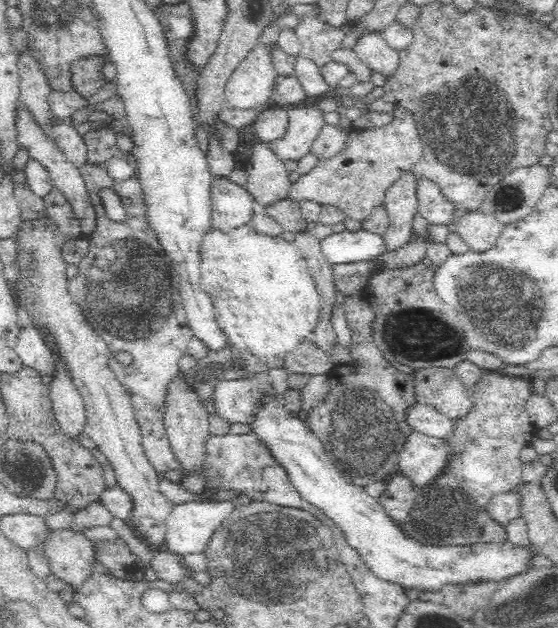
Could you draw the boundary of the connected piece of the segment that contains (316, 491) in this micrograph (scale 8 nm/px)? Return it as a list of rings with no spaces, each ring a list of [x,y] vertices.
[[[269,397],[263,402],[265,407],[259,412],[257,421],[250,424],[252,431],[256,432],[274,452],[278,462],[286,468],[287,475],[300,495],[314,507],[322,510],[342,530],[343,537],[348,545],[356,550],[364,565],[378,579],[384,582],[397,583],[407,589],[418,589],[425,591],[439,591],[445,585],[465,585],[466,583],[504,582],[510,577],[526,573],[534,568],[534,561],[539,551],[530,544],[512,544],[510,540],[496,542],[470,542],[465,544],[425,544],[416,540],[414,536],[406,534],[404,529],[386,513],[384,506],[368,494],[364,488],[347,483],[341,475],[341,471],[332,463],[327,456],[322,442],[316,437],[306,421],[299,419],[297,415],[290,413],[283,403],[276,404]]]

